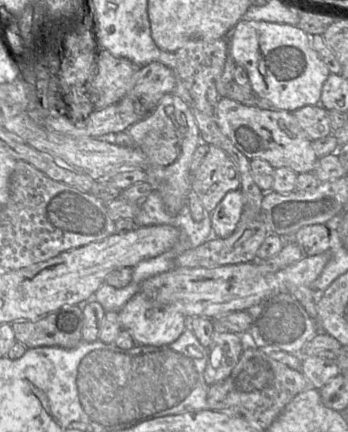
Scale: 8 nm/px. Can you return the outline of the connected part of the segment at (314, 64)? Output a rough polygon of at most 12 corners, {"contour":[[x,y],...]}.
{"contour":[[241,19],[229,55],[277,110],[320,103],[330,71],[298,26]]}

